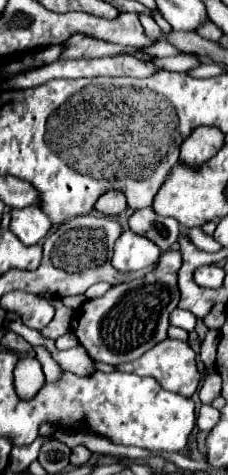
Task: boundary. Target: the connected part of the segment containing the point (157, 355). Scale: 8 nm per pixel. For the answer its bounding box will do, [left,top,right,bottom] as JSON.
[117,338,201,396]

